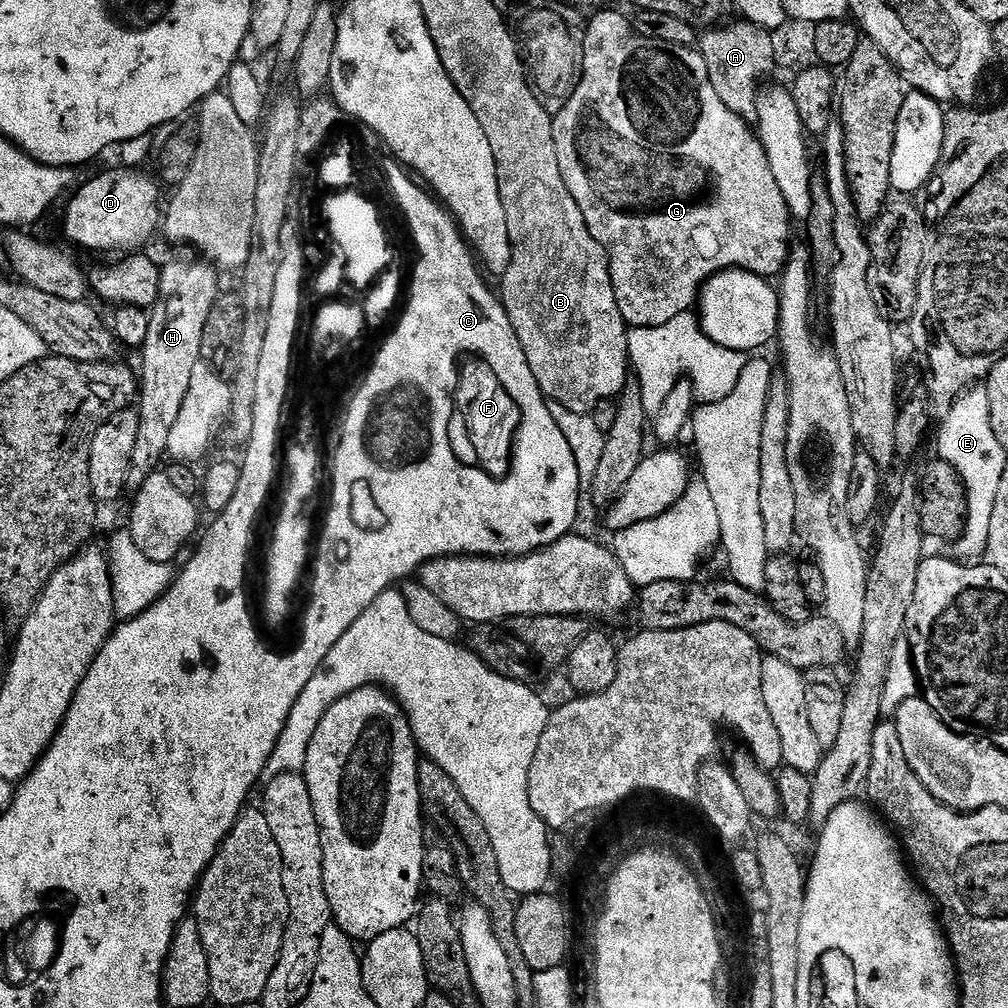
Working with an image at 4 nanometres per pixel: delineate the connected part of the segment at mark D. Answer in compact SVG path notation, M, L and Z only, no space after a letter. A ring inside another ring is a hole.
M113 168L100 174L75 189L76 197L64 212L65 234L78 247L92 252L116 254L116 244L136 244L143 249L152 240L152 224L158 224L156 213L162 209L161 185L155 179L152 181L144 170L136 168Z

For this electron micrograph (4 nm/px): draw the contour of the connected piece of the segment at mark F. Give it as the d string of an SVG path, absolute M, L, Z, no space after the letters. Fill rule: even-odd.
M484 358L469 360L472 361L465 361L461 365L455 395L456 406L461 417L464 416L477 465L488 476L503 479L512 466L512 447L521 422L521 412L510 394L498 382L495 365Z

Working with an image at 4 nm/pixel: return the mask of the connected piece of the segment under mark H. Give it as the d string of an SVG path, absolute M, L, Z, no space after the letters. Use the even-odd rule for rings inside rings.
M203 258L195 259L172 260L168 265L165 263L160 270L160 297L156 299L150 312L150 330L146 334L142 349L144 373L141 371L138 376L138 438L134 438L134 454L130 454L130 466L124 483L125 489L132 494L140 489L142 482L146 482L152 472L165 463L170 446L170 433L174 431L174 422L182 410L186 390L190 390L190 377L194 374L194 366L201 363L202 330L206 330L206 318L210 318L210 310L214 310L214 302L222 292L220 280L216 277L217 269Z

